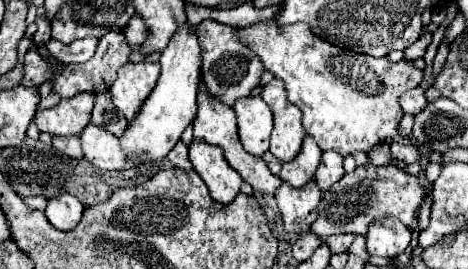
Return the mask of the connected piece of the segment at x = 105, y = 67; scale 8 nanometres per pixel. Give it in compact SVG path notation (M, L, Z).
M110 31L104 37L100 37L98 49L94 53L94 57L86 63L80 65L66 65L52 81L52 87L56 89L56 93L60 97L72 97L78 95L82 91L90 91L90 93L98 93L98 91L108 91L110 85L116 79L116 71L118 67L128 63L128 55L130 55L130 45L126 41L126 37L120 31Z

